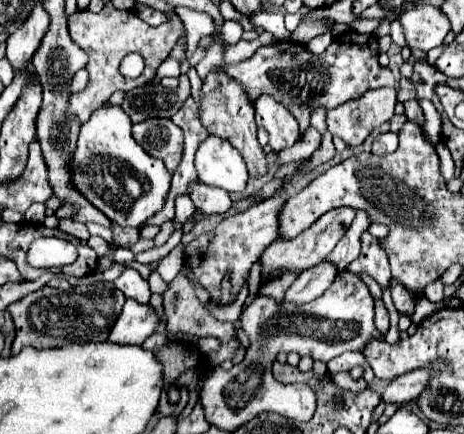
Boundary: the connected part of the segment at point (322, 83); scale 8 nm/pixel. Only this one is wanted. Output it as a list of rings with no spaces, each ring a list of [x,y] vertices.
[[[347,31],[339,37],[333,39],[333,43],[319,55],[313,55],[305,45],[299,45],[295,41],[277,41],[275,45],[265,45],[259,47],[255,51],[255,55],[251,59],[247,59],[241,65],[231,65],[225,67],[225,71],[229,75],[233,75],[233,79],[241,81],[241,85],[245,85],[245,91],[249,93],[251,101],[255,101],[259,95],[267,93],[271,97],[275,97],[275,101],[279,101],[283,107],[287,107],[293,117],[297,119],[299,127],[301,127],[301,137],[307,131],[307,127],[311,125],[311,111],[317,107],[323,107],[325,111],[345,103],[347,99],[367,91],[367,89],[375,89],[375,87],[395,87],[395,79],[389,67],[383,67],[379,63],[379,43],[375,39],[373,33],[357,33],[357,31]]]

